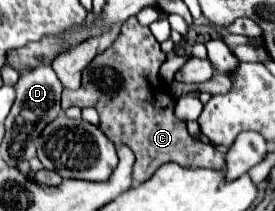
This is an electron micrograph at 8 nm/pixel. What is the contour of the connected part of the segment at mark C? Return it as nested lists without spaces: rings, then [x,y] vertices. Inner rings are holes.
[[[129,17],[123,23],[121,37],[117,37],[111,49],[99,53],[85,69],[83,81],[77,91],[63,91],[61,107],[93,107],[99,113],[99,129],[115,145],[127,145],[135,153],[133,183],[139,185],[153,177],[153,173],[167,161],[175,161],[183,167],[225,167],[225,153],[213,145],[195,141],[187,131],[187,125],[175,117],[175,99],[167,91],[167,83],[161,79],[159,69],[167,55],[161,51],[159,41],[149,27],[139,25],[137,17]]]

